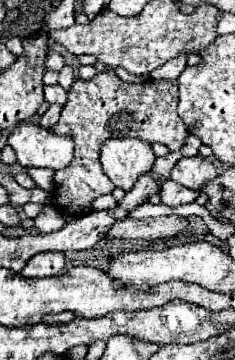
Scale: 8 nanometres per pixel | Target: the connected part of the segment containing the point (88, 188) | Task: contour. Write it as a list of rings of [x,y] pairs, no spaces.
[[[100,71],[94,79],[76,79],[68,91],[68,101],[62,107],[60,121],[54,125],[54,133],[72,135],[76,149],[72,163],[58,171],[54,177],[52,203],[62,215],[86,215],[92,211],[96,197],[112,193],[114,183],[102,173],[100,147],[112,137],[138,137],[146,143],[162,143],[170,151],[178,151],[188,135],[184,121],[178,115],[178,85],[172,81],[146,81],[130,85],[110,71]]]

